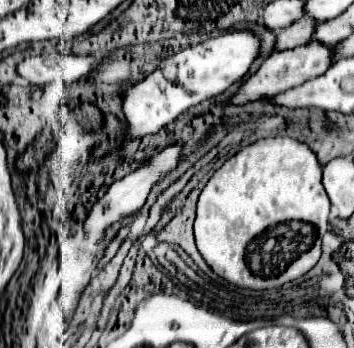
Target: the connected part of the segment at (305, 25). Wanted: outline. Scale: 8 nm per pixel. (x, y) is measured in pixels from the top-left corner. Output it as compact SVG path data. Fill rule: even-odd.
M308 18L296 20L294 24L290 24L290 26L286 26L286 28L276 32L274 50L282 52L282 50L290 50L290 48L306 44L310 40L314 28L316 28L316 24L312 20L308 20Z

